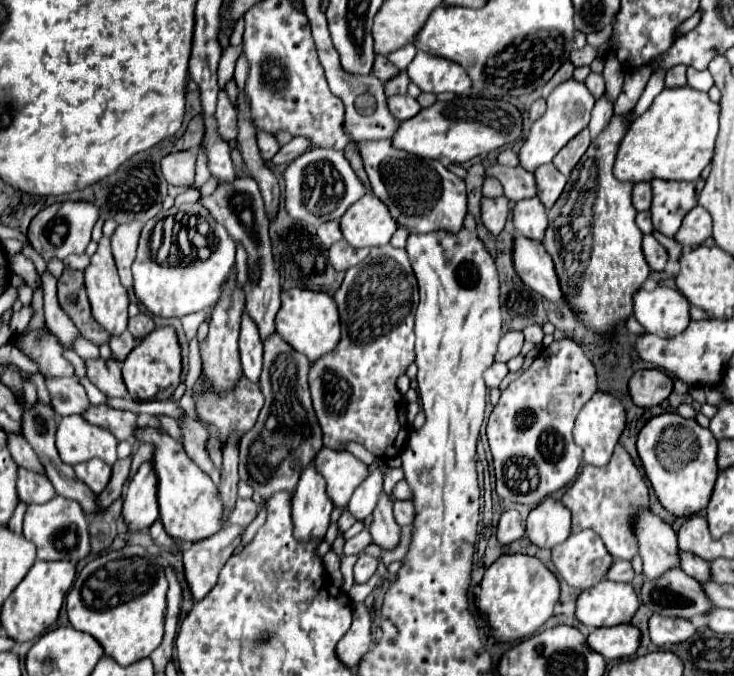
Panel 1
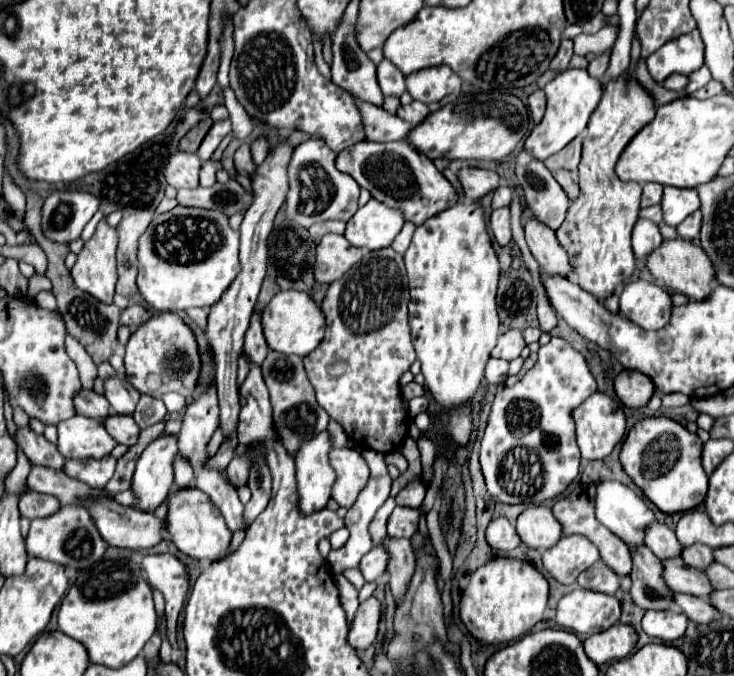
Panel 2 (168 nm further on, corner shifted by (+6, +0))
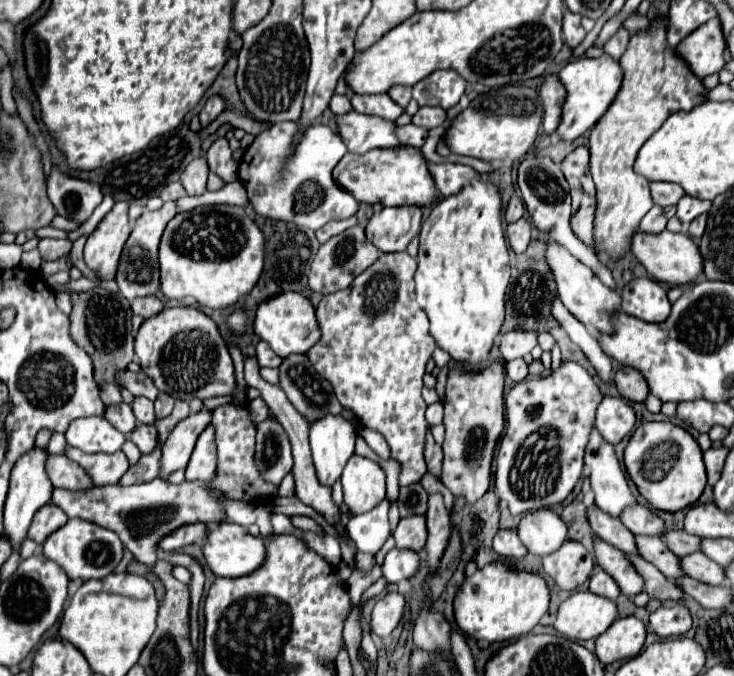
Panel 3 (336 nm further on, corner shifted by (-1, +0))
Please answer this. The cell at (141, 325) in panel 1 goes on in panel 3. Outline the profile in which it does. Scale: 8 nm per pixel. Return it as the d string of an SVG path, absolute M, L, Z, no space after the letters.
M141 297L141 299L135 299L133 303L131 303L131 309L133 309L133 313L135 315L141 315L141 317L153 317L155 313L159 313L159 311L163 311L163 301L161 299L157 299L157 297Z

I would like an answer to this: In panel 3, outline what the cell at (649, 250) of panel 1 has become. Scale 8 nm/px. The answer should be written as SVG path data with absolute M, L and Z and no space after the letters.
M653 205L647 211L647 215L641 219L641 231L643 233L661 233L665 229L665 223L667 223L667 219L663 215L663 209Z

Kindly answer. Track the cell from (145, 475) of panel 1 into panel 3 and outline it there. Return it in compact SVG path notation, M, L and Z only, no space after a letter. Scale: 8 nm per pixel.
M203 407L201 411L191 413L189 417L185 417L183 421L177 423L177 427L171 431L171 435L167 437L167 441L161 447L163 449L161 473L159 473L161 479L165 479L169 473L187 465L197 437L211 423L211 415L213 415L213 411Z

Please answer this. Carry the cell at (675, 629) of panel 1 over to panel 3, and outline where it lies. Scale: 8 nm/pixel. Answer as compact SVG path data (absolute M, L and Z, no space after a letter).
M683 603L661 605L649 617L649 627L659 637L679 637L691 629L691 615Z

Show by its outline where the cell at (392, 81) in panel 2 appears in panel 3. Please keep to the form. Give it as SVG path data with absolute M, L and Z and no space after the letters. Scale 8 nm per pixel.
M397 85L389 91L389 97L401 105L401 107L407 107L407 103L411 101L411 87L403 87L403 85Z

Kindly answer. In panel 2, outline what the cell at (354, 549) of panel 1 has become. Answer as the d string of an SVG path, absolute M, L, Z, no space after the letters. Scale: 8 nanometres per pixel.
M364 449L362 457L370 467L370 481L366 483L366 489L362 489L358 501L348 509L344 518L346 528L352 531L352 567L358 567L362 555L366 555L372 549L368 523L372 521L378 507L390 495L390 485L392 485L382 453Z

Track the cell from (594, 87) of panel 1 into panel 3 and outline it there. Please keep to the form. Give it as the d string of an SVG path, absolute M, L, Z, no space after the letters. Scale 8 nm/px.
M619 27L619 29L615 31L615 35L603 45L605 53L609 53L613 59L619 59L619 57L625 53L625 49L627 49L629 37L631 37L631 33L629 33L625 27Z

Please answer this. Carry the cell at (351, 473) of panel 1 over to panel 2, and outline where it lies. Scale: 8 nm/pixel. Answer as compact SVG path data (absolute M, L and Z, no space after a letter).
M332 449L330 465L336 471L336 483L332 487L332 499L340 507L350 507L362 487L366 485L370 471L364 457L356 449Z

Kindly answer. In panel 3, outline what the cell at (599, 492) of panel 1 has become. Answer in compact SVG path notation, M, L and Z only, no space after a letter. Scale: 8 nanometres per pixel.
M595 541L595 557L599 567L615 579L625 597L633 599L643 591L641 575L633 569L633 565L623 557L619 549L615 549L605 541Z

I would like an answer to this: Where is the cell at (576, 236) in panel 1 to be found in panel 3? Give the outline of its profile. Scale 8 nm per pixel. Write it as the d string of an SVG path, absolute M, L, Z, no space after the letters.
M665 15L657 17L655 21L649 23L649 27L645 31L637 31L631 35L627 51L619 59L619 63L625 71L623 87L621 87L617 99L613 101L613 105L609 107L609 111L591 129L591 137L589 137L591 175L597 185L597 213L595 213L597 245L595 245L595 251L605 251L613 259L621 257L629 249L629 241L631 241L635 229L639 227L639 221L653 207L653 199L649 193L649 181L633 171L633 163L635 163L639 149L665 123L665 119L669 115L673 115L677 111L687 111L687 109L693 109L693 107L705 103L707 93L709 93L709 89L703 85L703 81L697 79L695 73L691 73L687 61L683 61L683 57L679 57L673 47L665 45L665 21L667 21Z

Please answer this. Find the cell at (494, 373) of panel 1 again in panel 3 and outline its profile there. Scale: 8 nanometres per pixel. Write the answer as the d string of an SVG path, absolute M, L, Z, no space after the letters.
M513 359L513 361L507 361L505 363L505 373L511 381L519 383L519 381L525 381L527 375L529 375L529 369L527 369L527 363L525 359Z

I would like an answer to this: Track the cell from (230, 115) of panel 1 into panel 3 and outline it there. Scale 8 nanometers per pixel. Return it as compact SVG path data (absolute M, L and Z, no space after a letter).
M217 139L209 151L207 151L207 163L209 163L209 169L219 175L223 181L231 183L237 179L237 163L235 159L231 157L231 149L229 149L229 143L227 139Z

